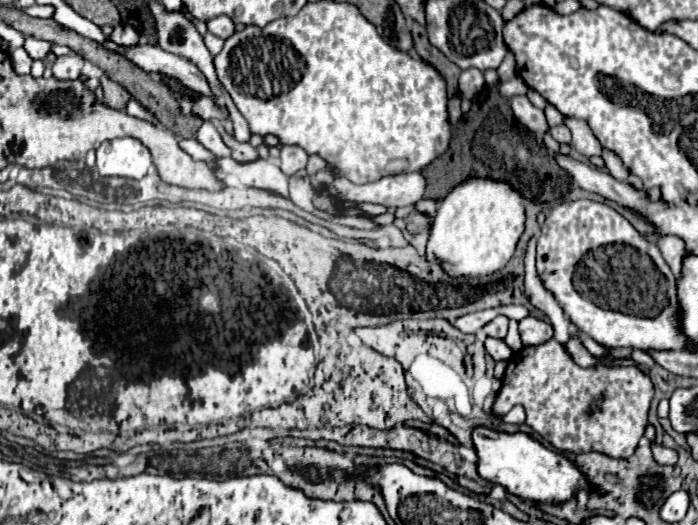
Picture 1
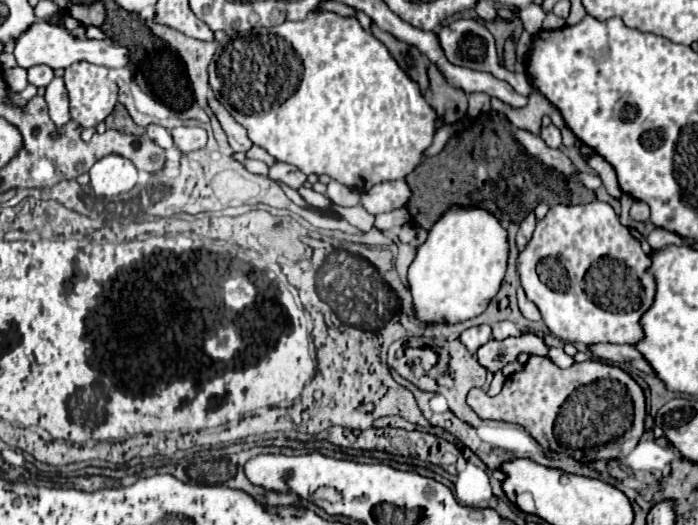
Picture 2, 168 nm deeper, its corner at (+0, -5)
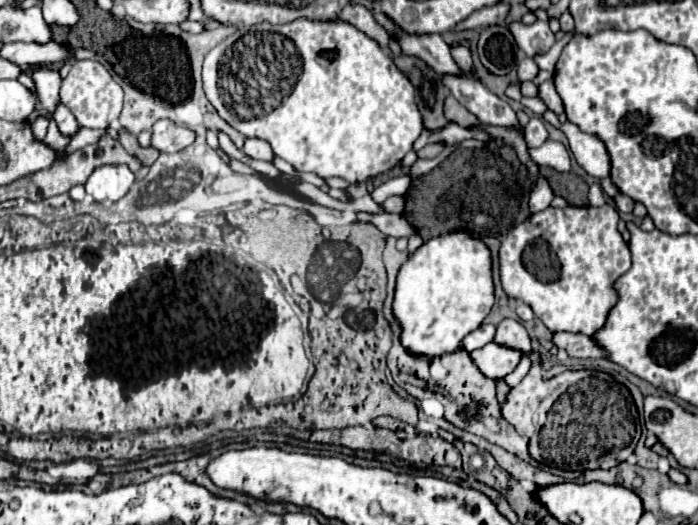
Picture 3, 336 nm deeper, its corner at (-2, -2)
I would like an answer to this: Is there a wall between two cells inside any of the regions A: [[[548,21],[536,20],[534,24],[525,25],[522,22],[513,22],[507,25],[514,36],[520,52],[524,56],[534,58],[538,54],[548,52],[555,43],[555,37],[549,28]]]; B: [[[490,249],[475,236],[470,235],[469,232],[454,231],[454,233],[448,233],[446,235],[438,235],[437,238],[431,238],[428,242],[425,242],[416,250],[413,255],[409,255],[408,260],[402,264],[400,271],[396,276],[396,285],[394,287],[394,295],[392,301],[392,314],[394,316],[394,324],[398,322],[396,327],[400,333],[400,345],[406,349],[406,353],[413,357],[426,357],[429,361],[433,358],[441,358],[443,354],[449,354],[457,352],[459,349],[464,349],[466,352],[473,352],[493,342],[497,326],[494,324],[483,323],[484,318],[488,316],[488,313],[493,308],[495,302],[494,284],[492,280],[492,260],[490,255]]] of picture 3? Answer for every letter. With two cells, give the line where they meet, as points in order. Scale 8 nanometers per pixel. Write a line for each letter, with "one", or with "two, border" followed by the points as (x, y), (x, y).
A: one
B: two, border (482, 323), (472, 329), (461, 340), (461, 348)

